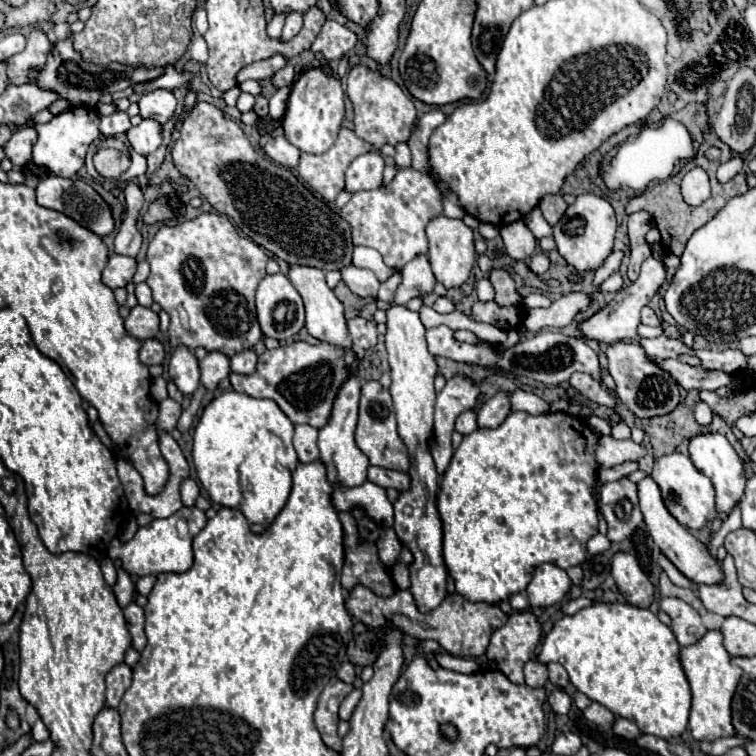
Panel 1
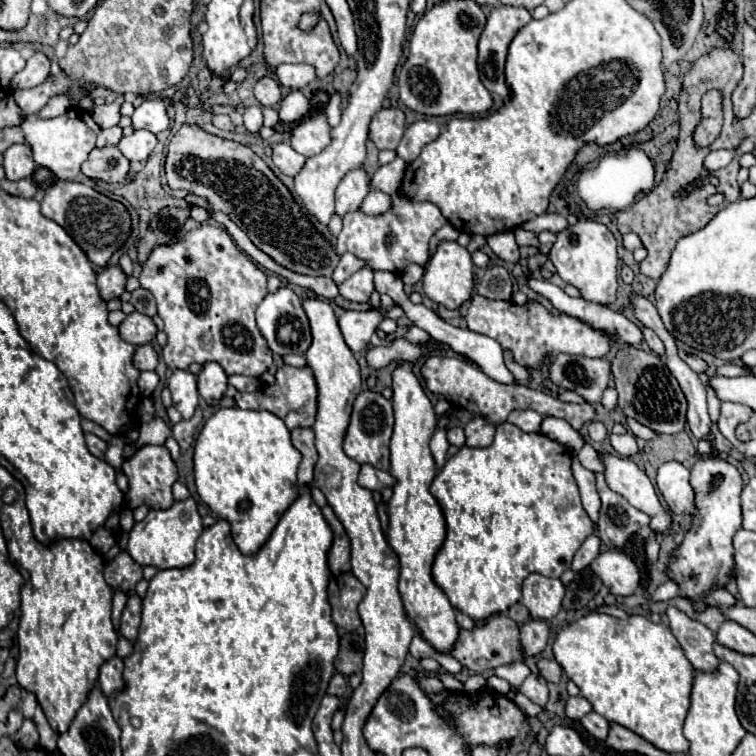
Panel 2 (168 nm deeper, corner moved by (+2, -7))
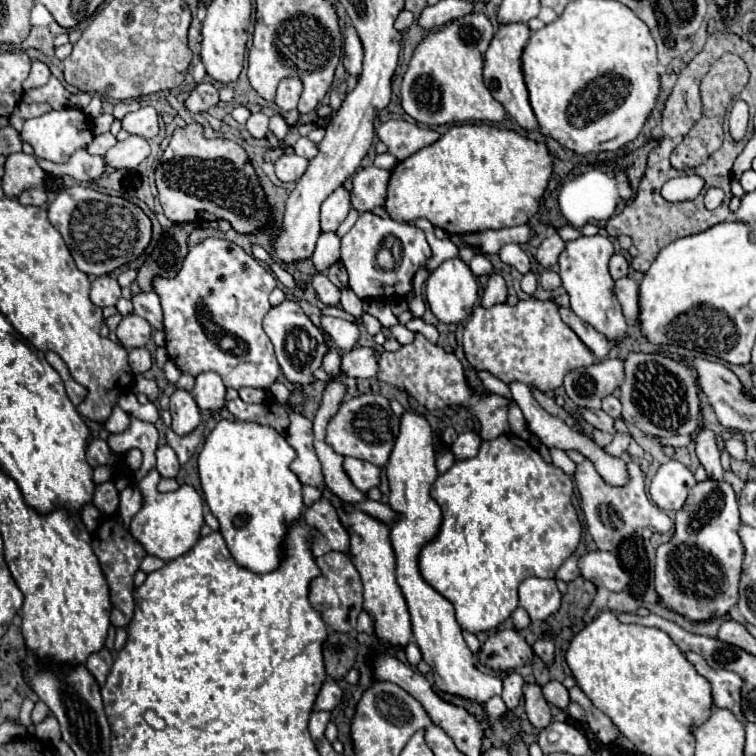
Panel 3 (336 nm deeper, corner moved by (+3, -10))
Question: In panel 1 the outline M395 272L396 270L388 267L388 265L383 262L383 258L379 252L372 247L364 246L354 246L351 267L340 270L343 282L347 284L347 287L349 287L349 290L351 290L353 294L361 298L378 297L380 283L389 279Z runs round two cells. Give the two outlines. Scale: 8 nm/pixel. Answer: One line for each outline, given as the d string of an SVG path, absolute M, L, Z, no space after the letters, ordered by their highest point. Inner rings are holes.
M354 246L352 253L351 267L354 268L366 268L373 271L377 280L383 283L389 277L393 276L396 270L388 267L379 252L372 247Z
M348 267L340 270L342 280L349 290L358 297L378 297L380 282L373 271L366 268Z

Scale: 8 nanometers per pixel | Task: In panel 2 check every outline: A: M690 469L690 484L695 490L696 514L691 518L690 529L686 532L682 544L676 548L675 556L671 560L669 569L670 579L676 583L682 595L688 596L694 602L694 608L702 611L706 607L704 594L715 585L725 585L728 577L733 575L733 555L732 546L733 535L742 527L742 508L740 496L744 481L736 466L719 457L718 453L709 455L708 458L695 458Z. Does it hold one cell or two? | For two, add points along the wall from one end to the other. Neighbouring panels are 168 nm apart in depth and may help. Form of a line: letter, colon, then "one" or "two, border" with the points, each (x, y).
A: one

